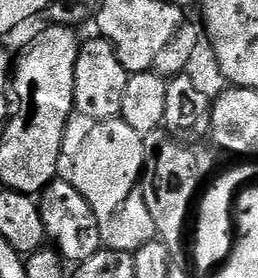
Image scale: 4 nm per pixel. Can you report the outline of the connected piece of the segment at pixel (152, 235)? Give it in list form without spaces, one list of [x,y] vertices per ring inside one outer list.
[[[73,113],[72,119],[66,124],[66,132],[62,136],[62,152],[58,160],[58,178],[59,181],[70,184],[70,188],[78,188],[78,192],[82,192],[82,196],[86,196],[86,204],[90,204],[90,208],[94,208],[94,212],[98,216],[98,232],[102,232],[102,240],[104,246],[109,250],[121,250],[127,254],[132,254],[138,248],[142,248],[142,244],[153,241],[156,238],[156,229],[154,228],[154,219],[150,217],[150,208],[146,208],[146,200],[140,191],[140,174],[144,171],[144,135],[134,132],[134,128],[130,128],[130,124],[126,124],[124,119],[111,118],[110,120],[94,120],[85,114]]]

